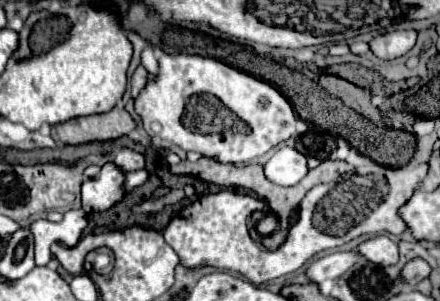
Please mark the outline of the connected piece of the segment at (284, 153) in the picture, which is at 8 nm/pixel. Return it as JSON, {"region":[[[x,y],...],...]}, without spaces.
{"region":[[[282,147],[268,159],[268,163],[264,165],[264,173],[272,183],[290,187],[300,183],[310,171],[306,161],[308,159],[294,147]]]}

